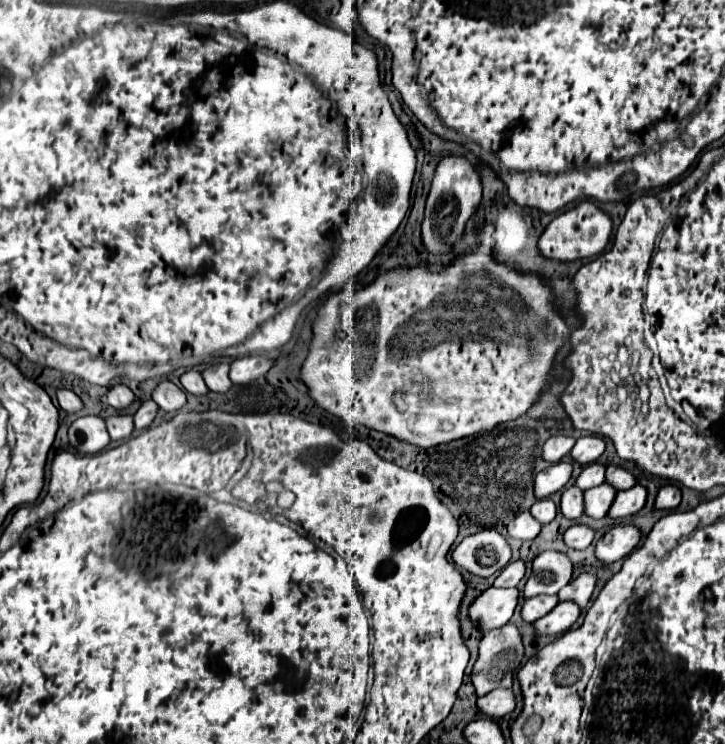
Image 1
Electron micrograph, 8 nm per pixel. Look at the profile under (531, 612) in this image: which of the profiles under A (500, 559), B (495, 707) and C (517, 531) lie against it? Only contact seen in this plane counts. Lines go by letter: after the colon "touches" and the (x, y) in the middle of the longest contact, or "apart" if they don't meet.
A: apart
B: apart
C: apart

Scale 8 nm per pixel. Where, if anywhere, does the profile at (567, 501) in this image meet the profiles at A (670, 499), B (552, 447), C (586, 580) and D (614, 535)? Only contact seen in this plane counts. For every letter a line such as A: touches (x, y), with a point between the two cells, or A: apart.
A: apart
B: apart
C: apart
D: apart

